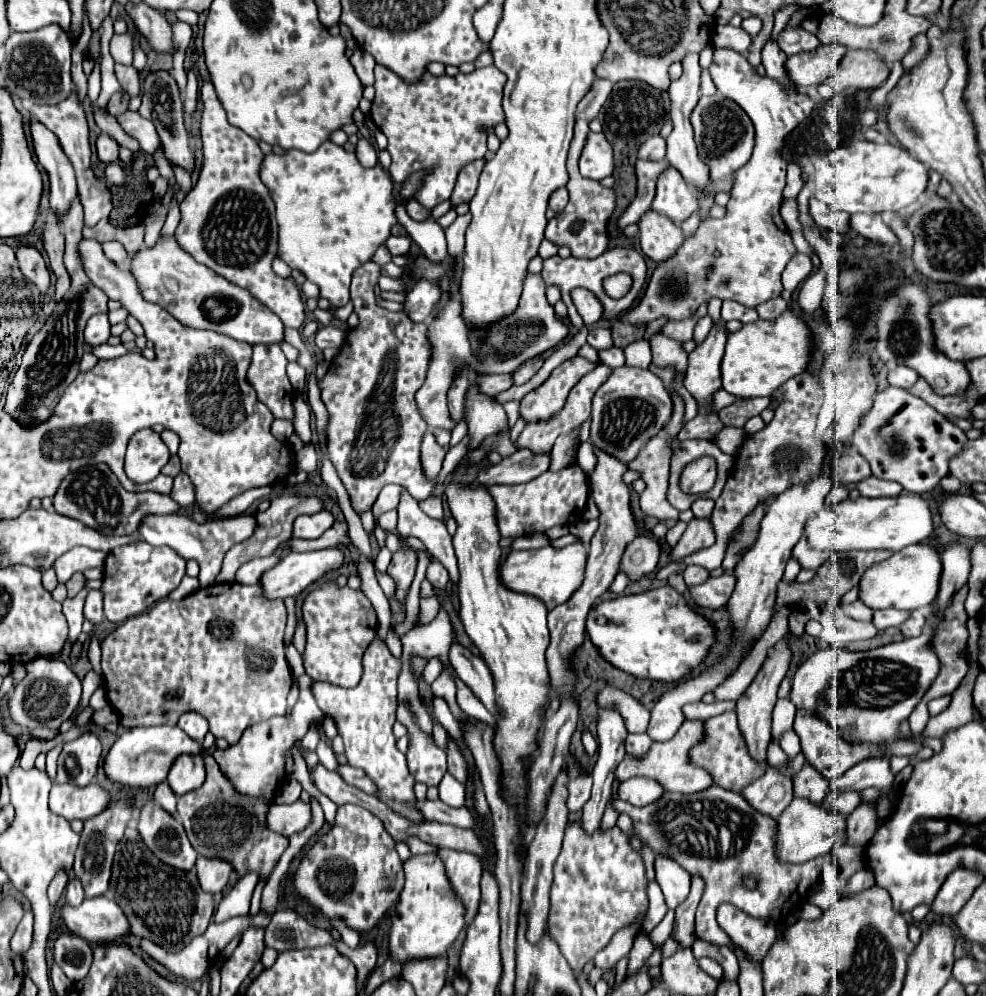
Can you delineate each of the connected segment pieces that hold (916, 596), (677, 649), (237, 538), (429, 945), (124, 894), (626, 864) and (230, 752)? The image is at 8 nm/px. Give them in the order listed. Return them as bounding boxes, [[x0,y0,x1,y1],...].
[[860,543,940,611],[586,587,716,683],[138,511,256,587],[390,853,466,963],[106,827,214,951],[548,823,648,971],[214,675,322,799]]

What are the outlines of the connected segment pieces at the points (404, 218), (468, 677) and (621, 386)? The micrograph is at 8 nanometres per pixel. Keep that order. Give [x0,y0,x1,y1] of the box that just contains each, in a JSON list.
[[395,202,446,263],[448,643,500,717],[590,365,672,463]]

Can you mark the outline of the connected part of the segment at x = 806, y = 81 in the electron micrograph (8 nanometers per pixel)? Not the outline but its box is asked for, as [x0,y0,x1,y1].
[786,45,848,87]

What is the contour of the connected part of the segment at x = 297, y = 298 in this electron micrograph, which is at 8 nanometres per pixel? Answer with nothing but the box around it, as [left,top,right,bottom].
[174,79,306,329]

